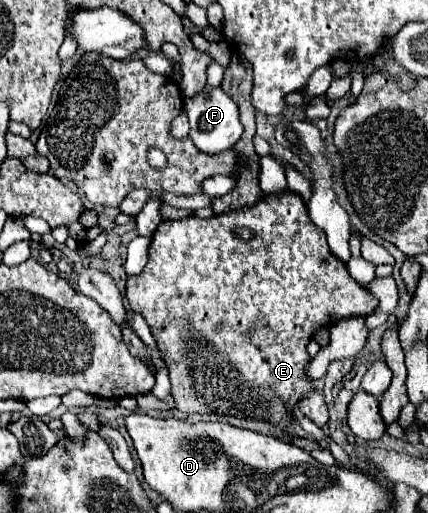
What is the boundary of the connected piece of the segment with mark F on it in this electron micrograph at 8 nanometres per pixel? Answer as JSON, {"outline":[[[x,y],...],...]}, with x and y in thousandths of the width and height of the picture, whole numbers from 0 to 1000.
{"outline":[[[477,170],[467,181],[458,181],[453,189],[430,193],[430,216],[444,232],[444,267],[453,271],[453,283],[467,294],[481,294],[491,302],[509,298],[509,294],[528,294],[537,290],[565,263],[570,248],[561,240],[561,220],[556,220],[556,205],[542,197],[542,189],[533,181],[519,177],[519,170]]]}

